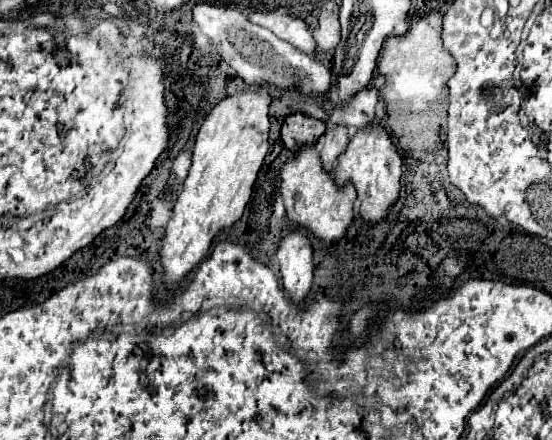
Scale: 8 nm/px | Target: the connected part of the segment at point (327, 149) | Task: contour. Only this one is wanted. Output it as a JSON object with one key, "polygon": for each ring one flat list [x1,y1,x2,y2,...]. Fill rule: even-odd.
{"polygon":[[335,125,333,129,327,127,321,143,323,143,323,147,321,147,323,165,325,165,325,169,333,171,337,157,343,153,343,147,347,147,347,143,349,143,347,127,345,125]]}

